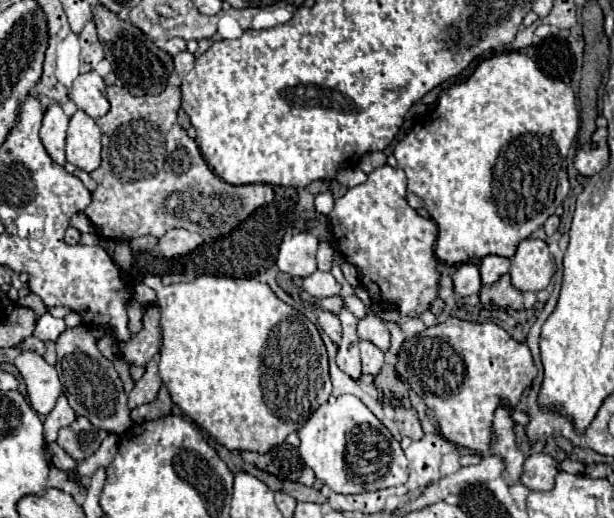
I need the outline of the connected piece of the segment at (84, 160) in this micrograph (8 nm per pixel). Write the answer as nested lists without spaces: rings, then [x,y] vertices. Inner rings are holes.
[[[82,110],[70,118],[66,138],[66,160],[80,170],[92,172],[100,166],[100,144],[102,132],[96,122]]]

